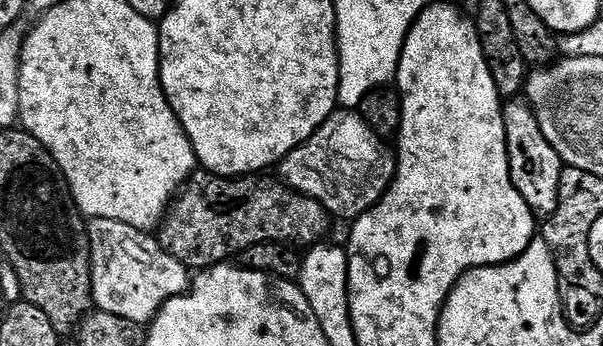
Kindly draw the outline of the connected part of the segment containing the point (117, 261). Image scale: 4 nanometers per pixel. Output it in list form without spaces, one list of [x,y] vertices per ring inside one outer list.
[[[102,217],[92,218],[88,225],[93,228],[93,238],[87,241],[93,249],[91,267],[101,267],[99,277],[103,277],[107,269],[107,279],[119,281],[121,279],[121,318],[122,322],[145,321],[150,322],[160,312],[171,298],[177,297],[183,291],[181,282],[183,273],[180,268],[160,269],[151,258],[136,245],[133,237],[122,235],[121,229],[125,224],[122,221],[112,221]]]

